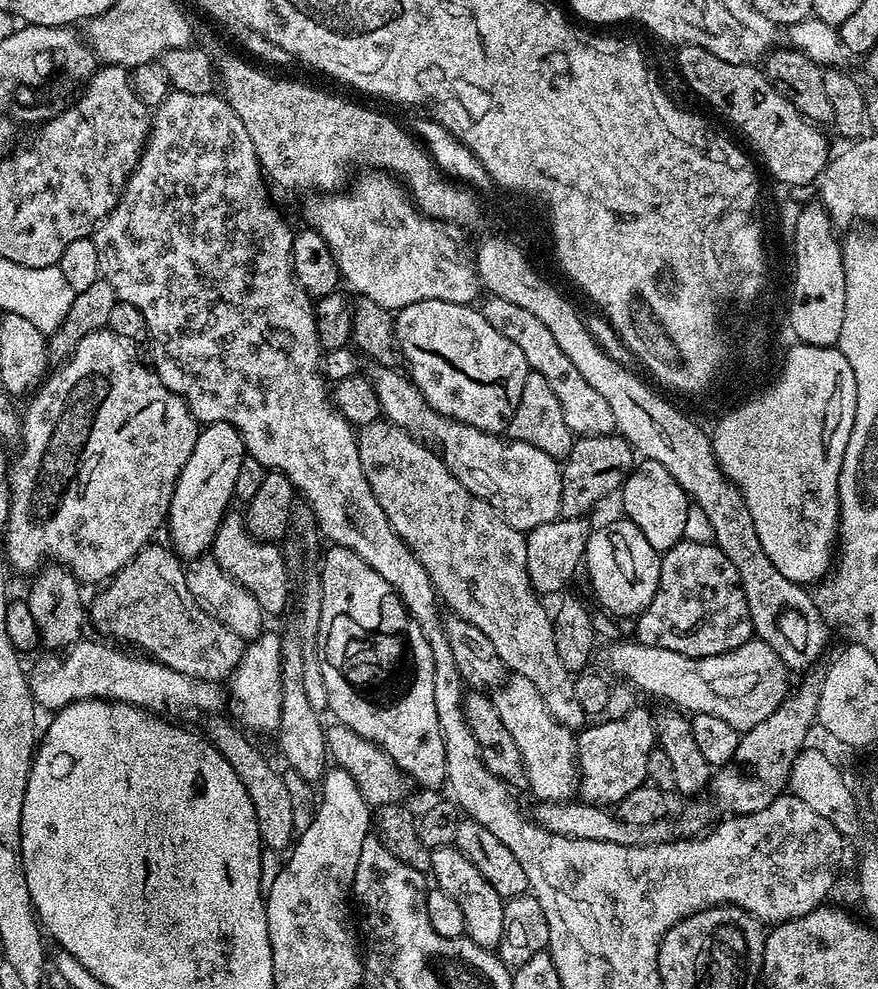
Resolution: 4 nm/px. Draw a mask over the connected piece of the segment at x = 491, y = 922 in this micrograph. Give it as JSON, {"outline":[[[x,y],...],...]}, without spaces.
{"outline":[[[447,844],[441,848],[431,849],[430,876],[435,887],[450,894],[454,902],[458,902],[462,914],[466,914],[464,931],[468,939],[473,940],[479,948],[499,949],[502,942],[502,914],[506,900],[498,894],[498,890],[494,890],[494,886],[490,886],[490,882],[486,882],[486,878],[482,878],[478,866],[474,866],[474,862],[470,862],[470,858],[462,854],[462,850]]]}

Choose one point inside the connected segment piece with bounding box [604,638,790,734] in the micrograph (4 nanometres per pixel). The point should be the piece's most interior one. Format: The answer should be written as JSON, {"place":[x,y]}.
{"place":[744,686]}

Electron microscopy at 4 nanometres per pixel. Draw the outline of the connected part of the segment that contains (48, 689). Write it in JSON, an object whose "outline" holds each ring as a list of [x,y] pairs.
{"outline":[[[87,638],[77,640],[59,654],[46,655],[30,668],[27,677],[32,698],[41,709],[59,710],[76,700],[117,700],[157,714],[192,712],[195,708],[212,714],[224,700],[215,683],[178,674],[178,670],[170,670],[151,658],[138,660]]]}

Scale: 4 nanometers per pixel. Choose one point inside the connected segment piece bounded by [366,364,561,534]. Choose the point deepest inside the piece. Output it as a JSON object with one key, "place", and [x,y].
{"place":[521,483]}

